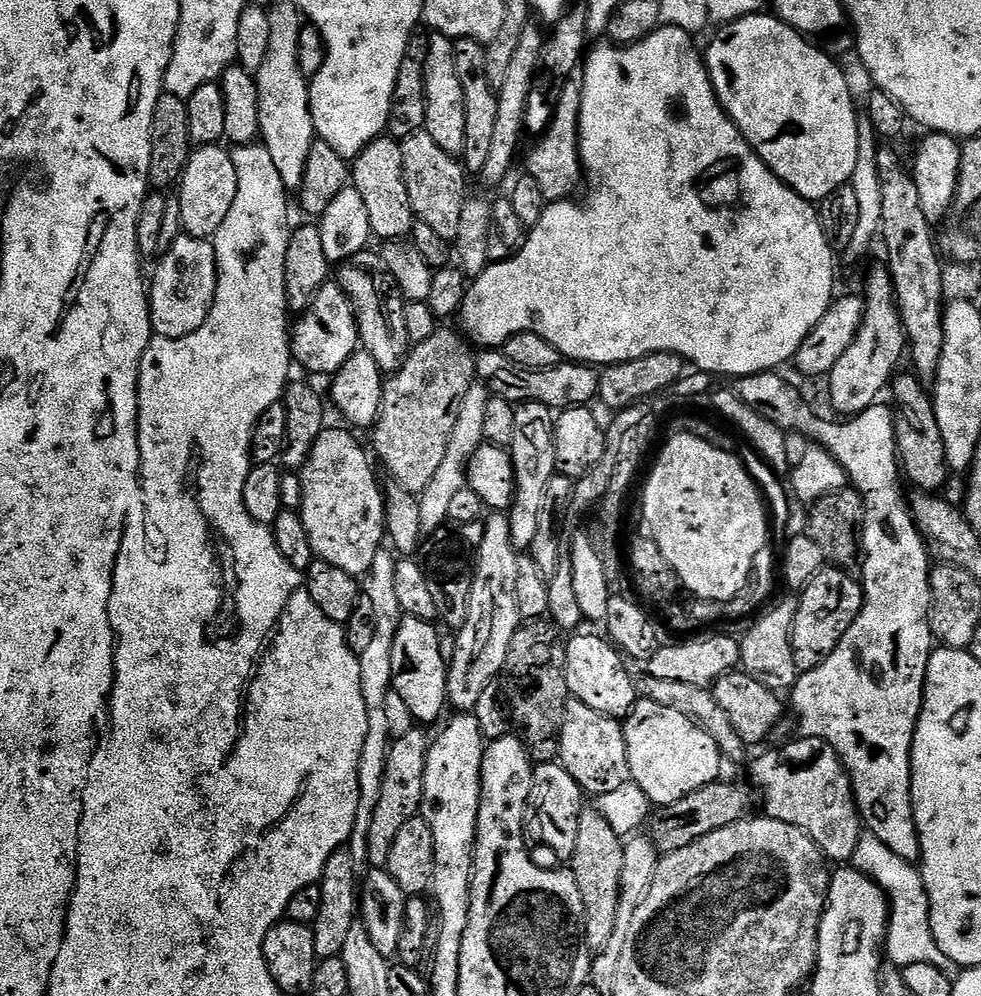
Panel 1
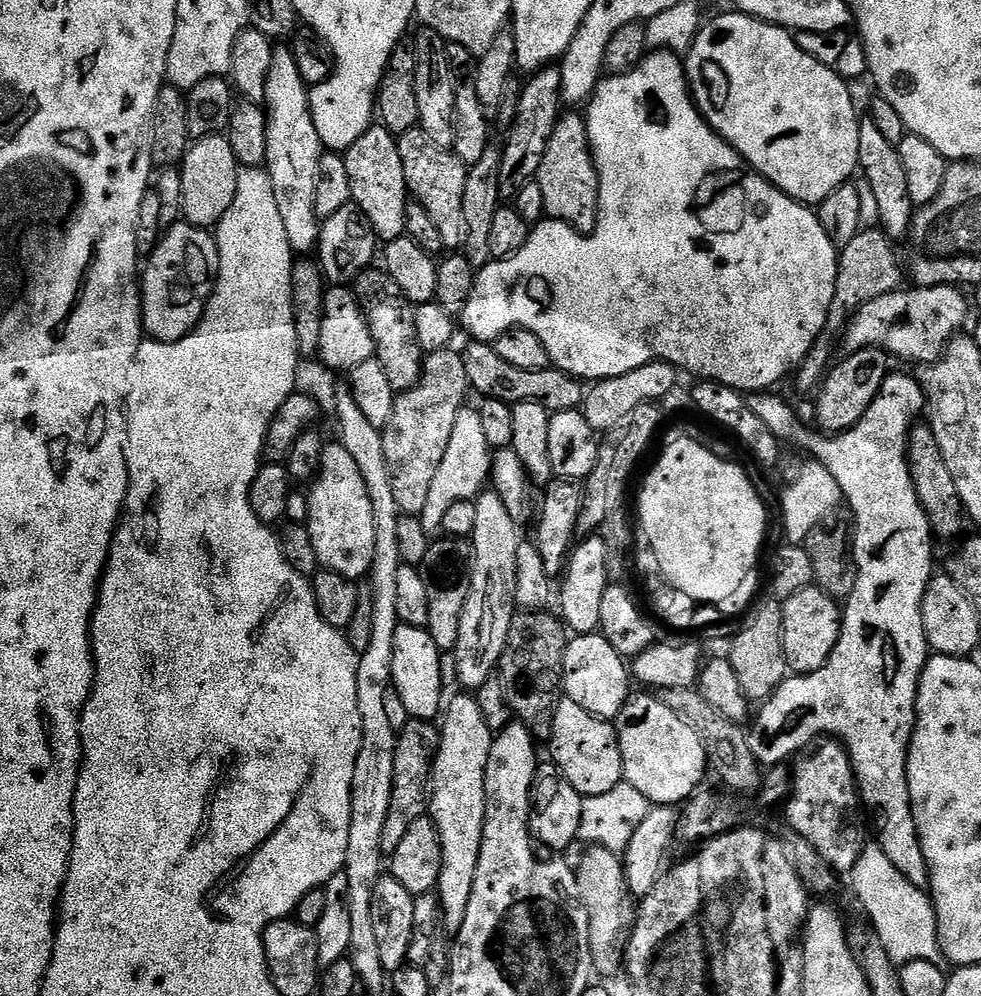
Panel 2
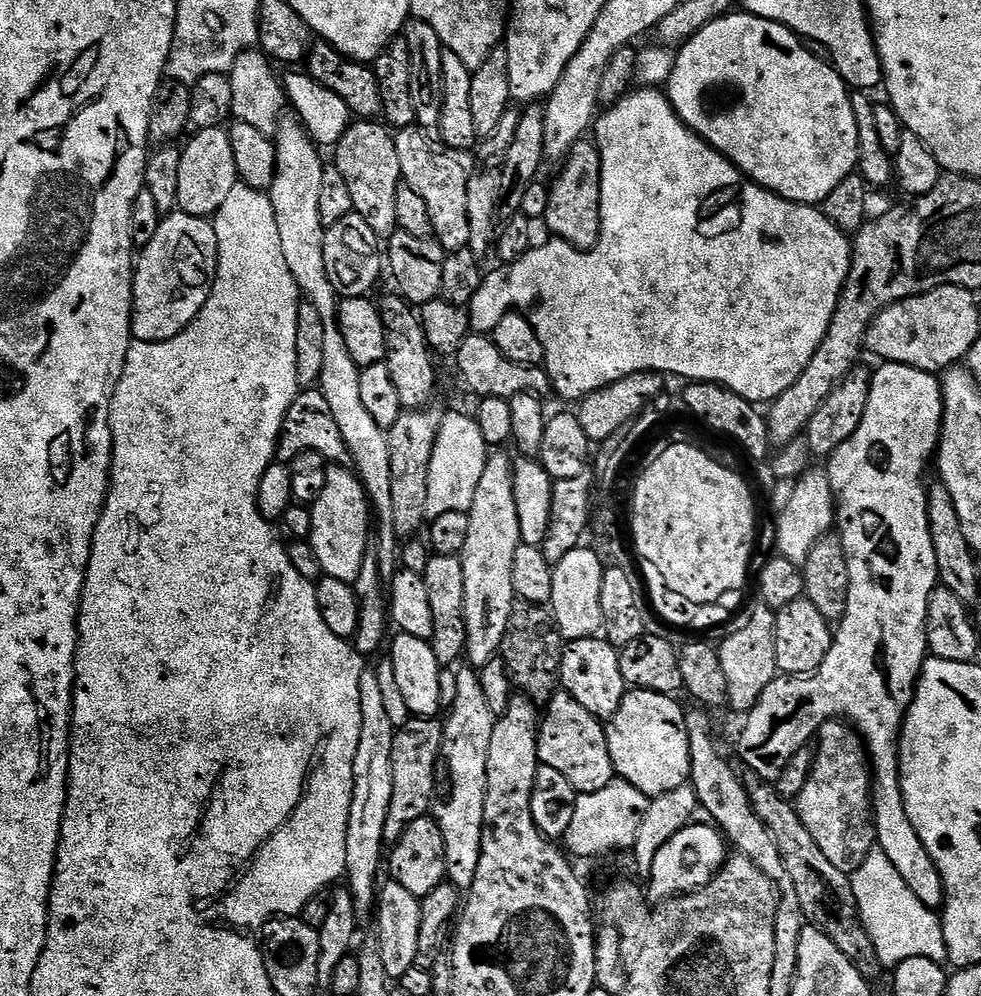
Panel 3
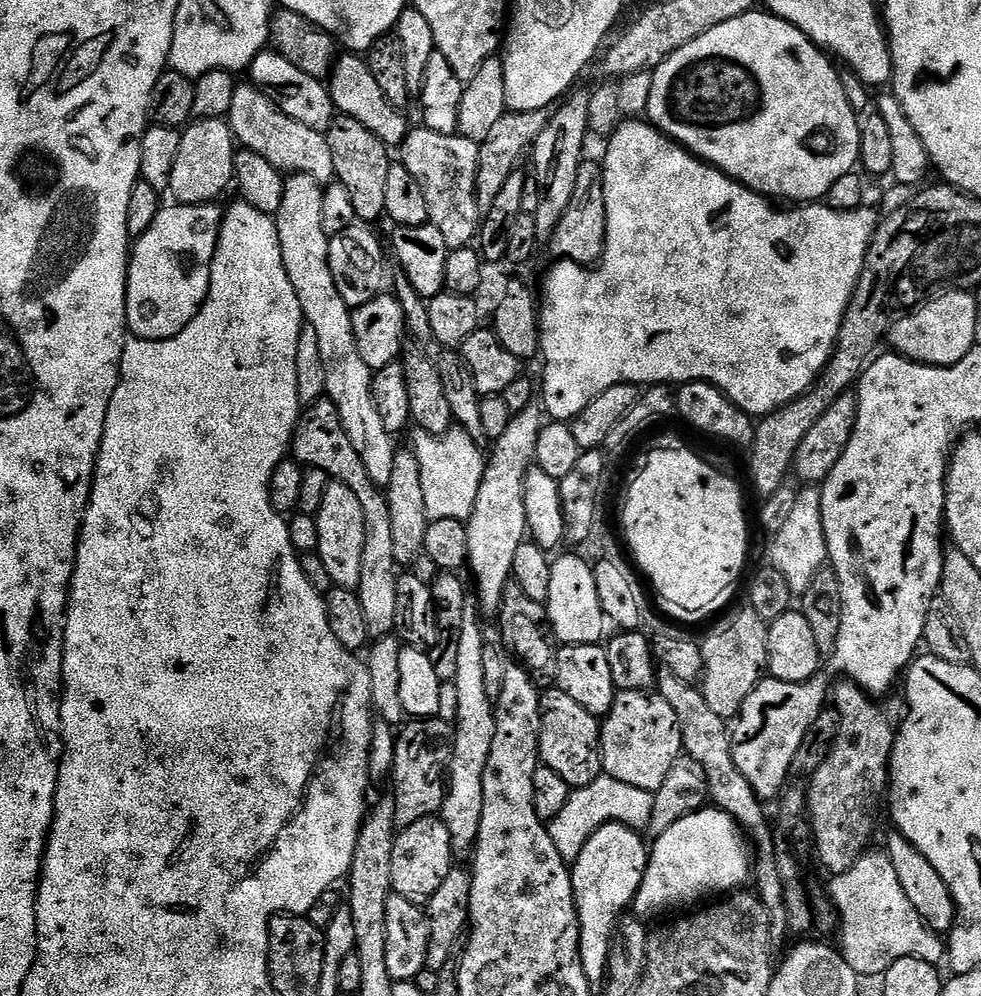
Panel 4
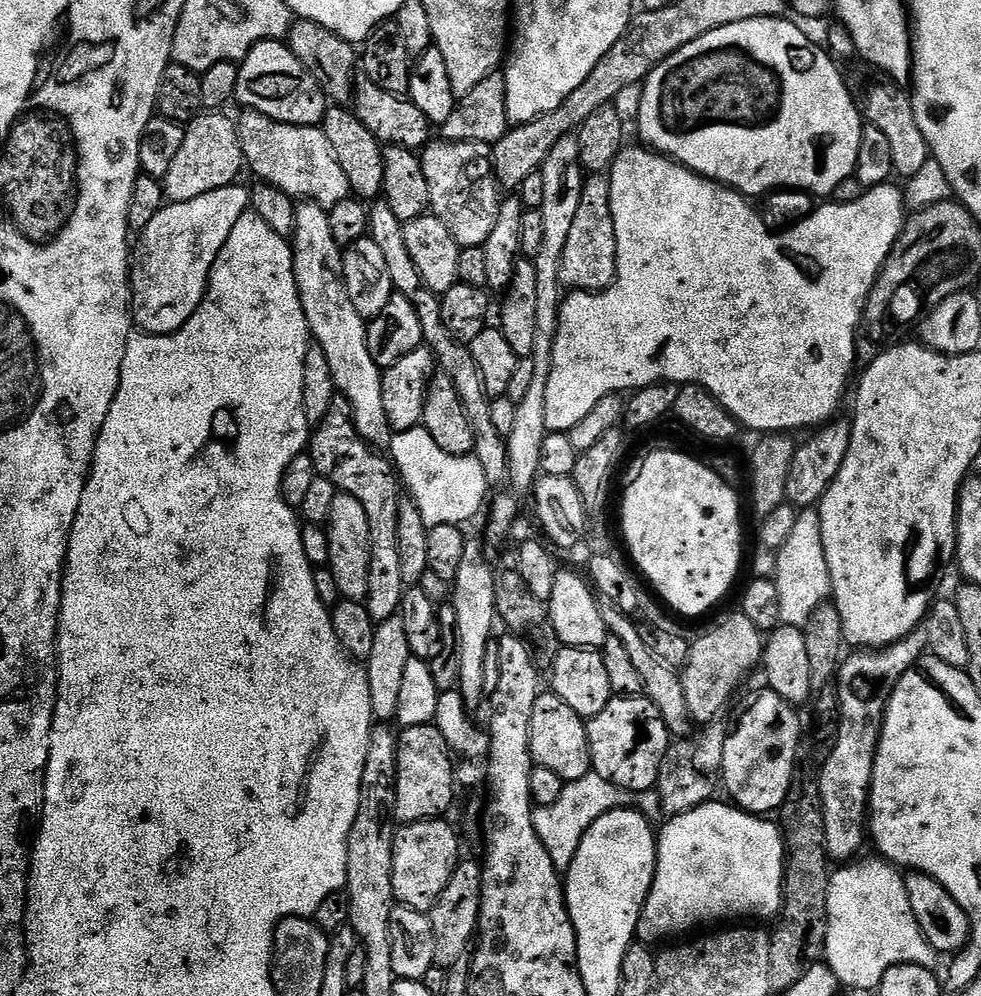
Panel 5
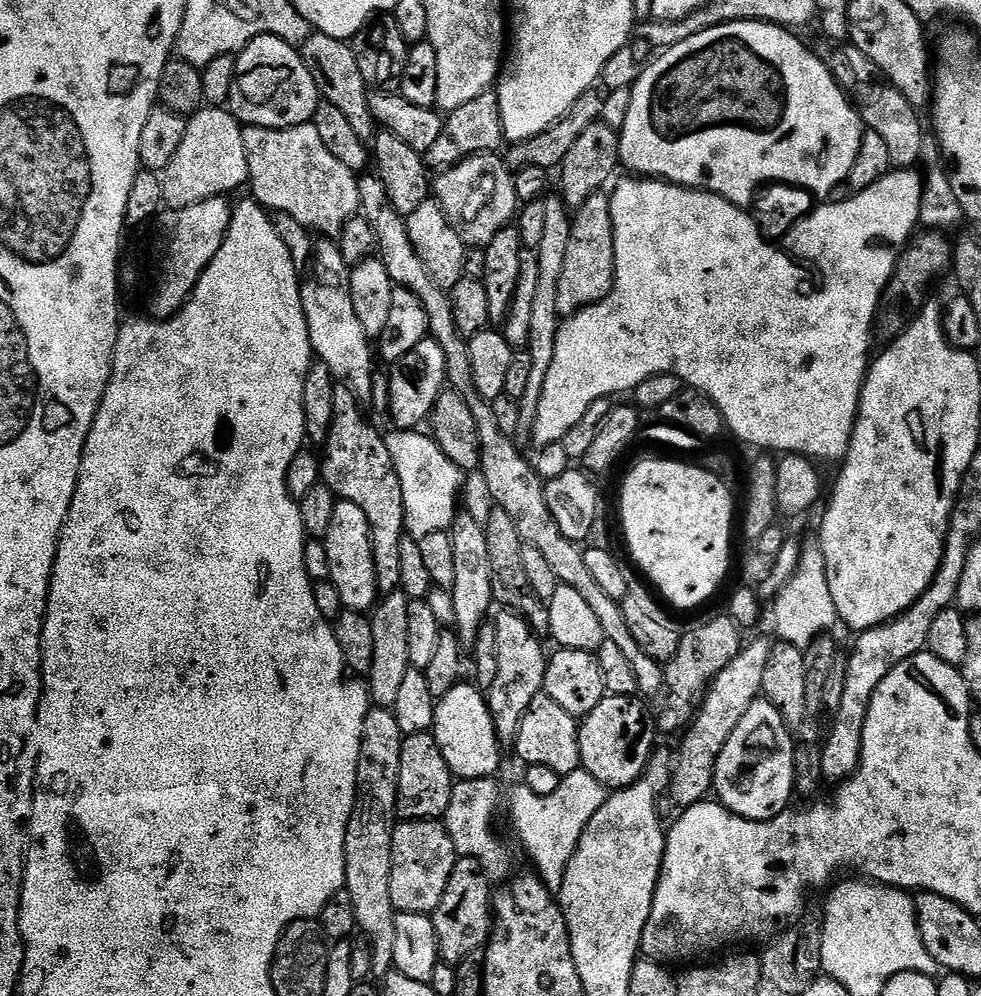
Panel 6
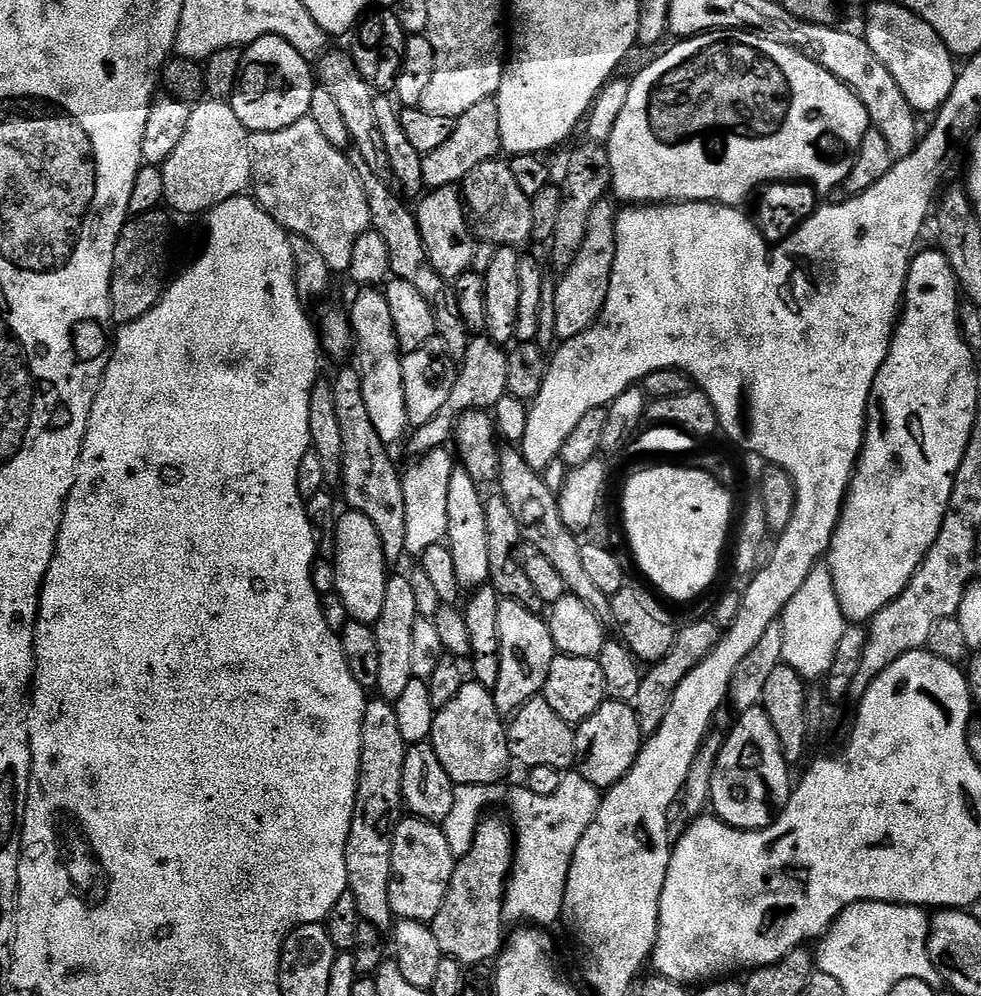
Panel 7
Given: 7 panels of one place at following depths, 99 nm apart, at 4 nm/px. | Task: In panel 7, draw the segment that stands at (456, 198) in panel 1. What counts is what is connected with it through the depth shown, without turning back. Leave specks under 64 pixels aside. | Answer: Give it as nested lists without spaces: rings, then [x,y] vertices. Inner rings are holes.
[[[503,159],[487,160],[478,170],[470,170],[462,185],[462,195],[464,207],[472,215],[470,223],[477,241],[519,249],[520,244],[532,240],[531,199],[522,194],[514,182],[514,174],[510,174],[510,166]]]

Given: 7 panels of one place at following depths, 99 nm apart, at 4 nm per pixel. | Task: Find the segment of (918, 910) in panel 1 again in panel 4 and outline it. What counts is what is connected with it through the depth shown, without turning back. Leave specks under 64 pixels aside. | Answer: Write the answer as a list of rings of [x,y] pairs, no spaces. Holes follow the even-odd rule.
[[[869,850],[858,858],[850,870],[835,877],[830,899],[838,913],[839,951],[845,962],[861,978],[879,977],[899,960],[925,960],[939,965],[946,956],[946,944],[937,933],[924,925],[918,910],[910,906],[906,890],[898,882],[898,870],[890,862],[887,851]]]

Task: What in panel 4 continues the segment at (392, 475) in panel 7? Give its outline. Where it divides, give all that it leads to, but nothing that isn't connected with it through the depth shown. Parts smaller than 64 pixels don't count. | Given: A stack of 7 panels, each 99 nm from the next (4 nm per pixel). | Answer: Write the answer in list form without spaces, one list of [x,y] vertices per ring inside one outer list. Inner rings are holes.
[[[327,398],[307,405],[300,413],[296,432],[292,436],[291,455],[297,464],[308,468],[321,468],[335,483],[350,486],[362,502],[362,514],[366,518],[366,546],[362,546],[362,578],[354,589],[366,618],[366,630],[373,641],[393,635],[398,622],[398,578],[402,567],[394,558],[394,538],[390,527],[390,506],[388,497],[366,474],[358,450],[342,426],[338,406]]]

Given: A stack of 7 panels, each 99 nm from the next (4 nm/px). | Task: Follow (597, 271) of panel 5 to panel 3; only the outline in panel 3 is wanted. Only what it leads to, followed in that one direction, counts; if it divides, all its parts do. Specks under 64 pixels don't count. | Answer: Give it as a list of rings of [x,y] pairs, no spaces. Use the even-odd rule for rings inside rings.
[[[591,139],[579,140],[565,158],[556,181],[548,188],[549,204],[542,224],[557,240],[565,240],[583,252],[596,248],[600,241],[600,195],[602,194],[602,162],[600,150]]]

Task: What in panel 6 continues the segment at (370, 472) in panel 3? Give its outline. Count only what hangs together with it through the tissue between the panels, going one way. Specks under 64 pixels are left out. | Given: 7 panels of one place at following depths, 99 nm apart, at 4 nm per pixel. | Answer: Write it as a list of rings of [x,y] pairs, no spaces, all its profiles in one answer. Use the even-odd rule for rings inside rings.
[[[324,238],[315,245],[311,272],[312,277],[309,280],[305,279],[300,285],[300,297],[315,359],[325,364],[332,371],[333,377],[346,385],[361,402],[371,401],[374,344],[366,330],[362,330],[358,314],[354,314],[354,302],[350,302],[352,268],[346,262],[346,258],[342,258],[339,243]]]

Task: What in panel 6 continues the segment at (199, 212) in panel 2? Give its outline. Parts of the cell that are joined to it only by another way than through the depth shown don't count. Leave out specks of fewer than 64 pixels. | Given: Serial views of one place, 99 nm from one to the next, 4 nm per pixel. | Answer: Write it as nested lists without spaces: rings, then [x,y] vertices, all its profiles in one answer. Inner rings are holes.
[[[205,106],[188,120],[186,134],[182,137],[182,146],[178,146],[178,154],[170,162],[170,166],[162,173],[164,182],[164,202],[169,209],[185,208],[206,202],[215,196],[227,197],[228,192],[248,184],[248,159],[246,146],[242,142],[244,128],[231,111],[220,106]]]

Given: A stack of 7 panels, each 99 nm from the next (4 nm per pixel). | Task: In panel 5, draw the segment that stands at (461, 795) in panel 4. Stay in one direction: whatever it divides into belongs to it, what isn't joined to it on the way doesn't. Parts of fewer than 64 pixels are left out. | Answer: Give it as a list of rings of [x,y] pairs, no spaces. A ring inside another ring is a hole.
[[[474,538],[468,540],[466,551],[462,553],[462,563],[458,565],[458,574],[450,581],[450,602],[456,615],[456,648],[460,651],[460,683],[458,691],[469,709],[475,710],[480,700],[485,699],[482,686],[482,673],[486,671],[486,646],[493,643],[492,627],[497,627],[498,617],[494,602],[496,572],[484,553],[484,548]]]

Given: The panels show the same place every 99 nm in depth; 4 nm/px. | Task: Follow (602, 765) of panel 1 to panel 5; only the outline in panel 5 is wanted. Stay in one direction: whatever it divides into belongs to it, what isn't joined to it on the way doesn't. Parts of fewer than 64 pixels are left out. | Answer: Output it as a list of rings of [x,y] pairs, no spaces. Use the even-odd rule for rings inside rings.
[[[550,690],[541,691],[540,697],[534,702],[530,748],[535,767],[550,770],[565,782],[586,778],[592,771],[592,755],[585,717],[574,714],[574,710],[570,710],[570,706],[566,706],[566,702],[562,702],[562,698],[558,698]]]

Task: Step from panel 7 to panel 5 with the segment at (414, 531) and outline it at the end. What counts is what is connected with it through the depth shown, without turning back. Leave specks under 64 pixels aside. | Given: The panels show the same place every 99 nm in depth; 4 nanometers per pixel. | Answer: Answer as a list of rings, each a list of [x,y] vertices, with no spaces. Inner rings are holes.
[[[422,426],[393,435],[390,459],[406,492],[408,487],[407,495],[418,506],[422,522],[429,528],[447,524],[467,525],[467,520],[474,519],[479,514],[480,507],[482,512],[489,499],[490,485],[486,474],[482,474],[478,458],[474,454],[446,454],[446,450],[441,450]]]

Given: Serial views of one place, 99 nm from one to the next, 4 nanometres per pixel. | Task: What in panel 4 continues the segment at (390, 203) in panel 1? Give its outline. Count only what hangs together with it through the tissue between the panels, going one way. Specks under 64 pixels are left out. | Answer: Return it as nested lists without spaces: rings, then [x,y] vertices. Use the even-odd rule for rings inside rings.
[[[337,115],[326,135],[330,154],[334,158],[335,179],[342,186],[346,186],[346,191],[354,202],[357,221],[372,222],[368,220],[381,219],[386,210],[386,178],[389,177],[390,166],[394,163],[393,157],[388,157],[391,156],[390,150],[381,140],[374,138],[374,134],[370,134],[370,130],[366,130],[366,126],[362,126],[362,122],[354,122],[354,118],[349,116]]]

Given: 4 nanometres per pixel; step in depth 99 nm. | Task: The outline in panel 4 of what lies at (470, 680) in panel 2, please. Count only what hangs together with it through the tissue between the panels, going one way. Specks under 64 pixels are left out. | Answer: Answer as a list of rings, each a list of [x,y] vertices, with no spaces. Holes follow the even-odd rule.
[[[534,402],[526,410],[515,413],[510,422],[510,430],[502,434],[491,445],[492,456],[487,457],[482,474],[482,486],[478,486],[478,502],[474,502],[472,516],[466,521],[470,534],[470,554],[467,567],[472,568],[476,579],[474,596],[480,599],[479,607],[492,614],[499,613],[504,591],[512,580],[514,553],[518,546],[526,542],[528,523],[526,522],[526,502],[524,501],[524,479],[536,458],[538,434],[546,423],[541,405]]]

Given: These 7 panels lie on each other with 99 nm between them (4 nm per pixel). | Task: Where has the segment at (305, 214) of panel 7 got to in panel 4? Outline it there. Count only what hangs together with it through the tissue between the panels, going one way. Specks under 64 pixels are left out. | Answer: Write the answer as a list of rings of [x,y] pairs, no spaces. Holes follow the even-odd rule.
[[[237,83],[234,103],[230,105],[226,123],[232,129],[233,137],[241,149],[262,154],[262,158],[266,158],[266,162],[270,162],[270,166],[274,166],[280,172],[309,176],[317,180],[321,186],[333,183],[336,171],[327,135],[318,130],[310,130],[310,126],[302,126],[302,122],[294,122],[292,116],[286,115],[255,84]]]

